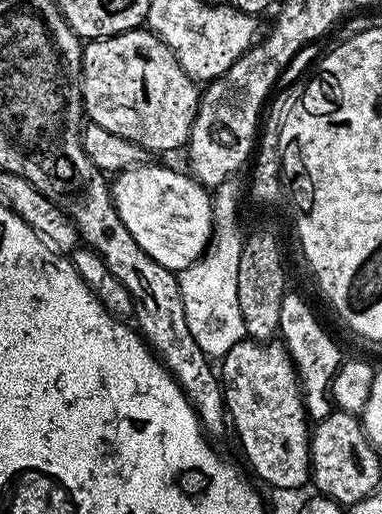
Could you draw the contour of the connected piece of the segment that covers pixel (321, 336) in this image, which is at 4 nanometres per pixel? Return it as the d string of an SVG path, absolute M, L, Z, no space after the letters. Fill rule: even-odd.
M293 289L286 290L283 297L283 305L279 305L279 325L277 326L280 342L283 344L290 357L293 359L293 366L297 369L297 377L301 389L301 397L305 405L308 418L313 421L320 421L330 413L331 398L330 398L330 383L333 380L333 375L336 374L337 368L343 362L343 355L337 348L337 343L331 336L325 332L323 324L317 320L315 312L309 308L309 303L301 295L296 295Z

